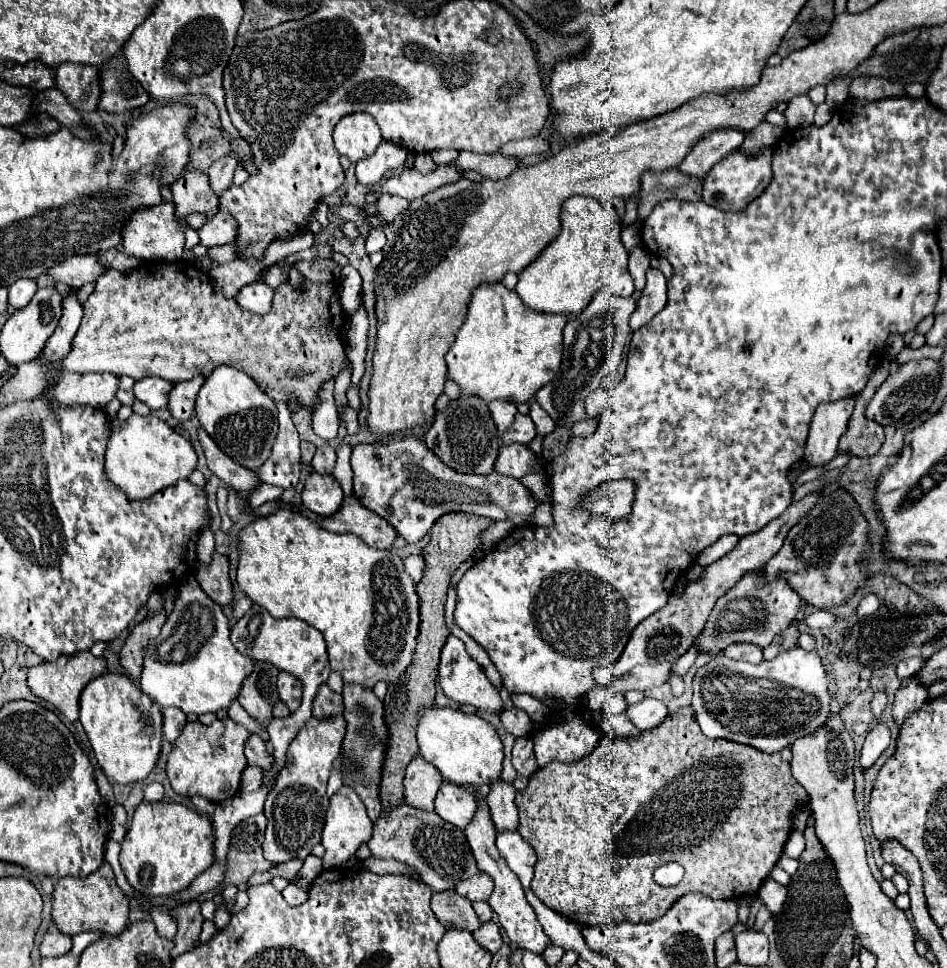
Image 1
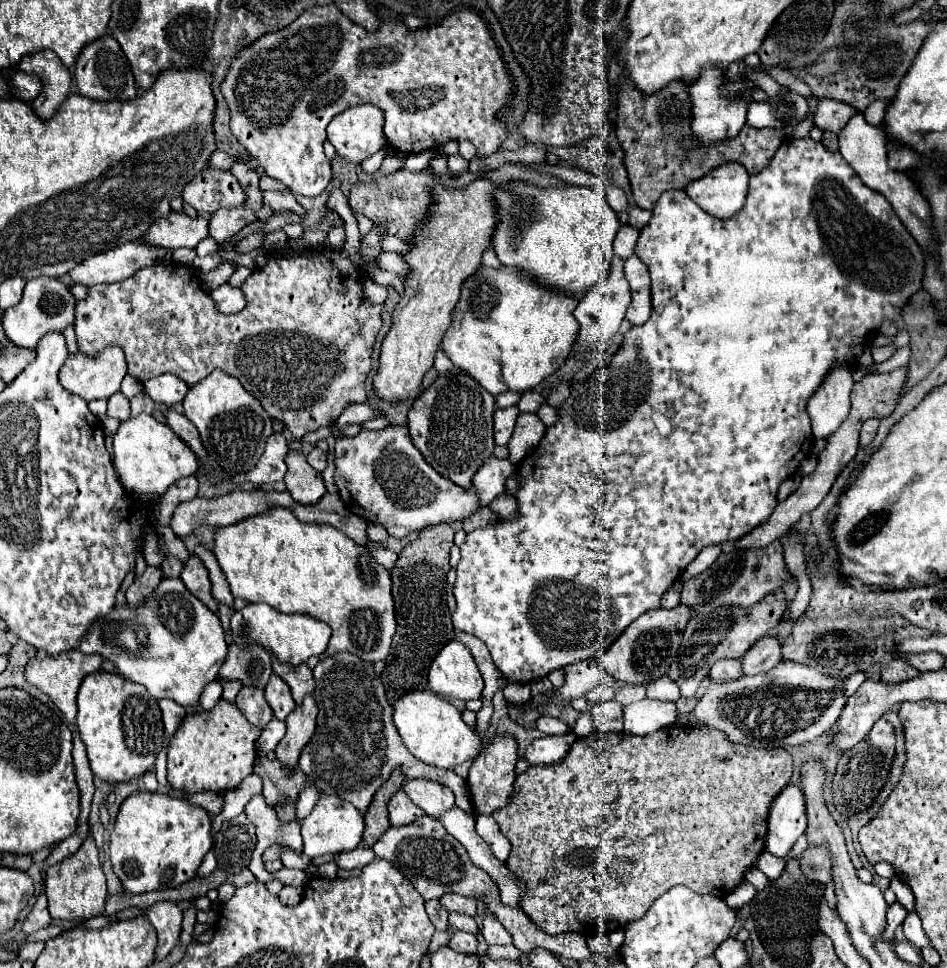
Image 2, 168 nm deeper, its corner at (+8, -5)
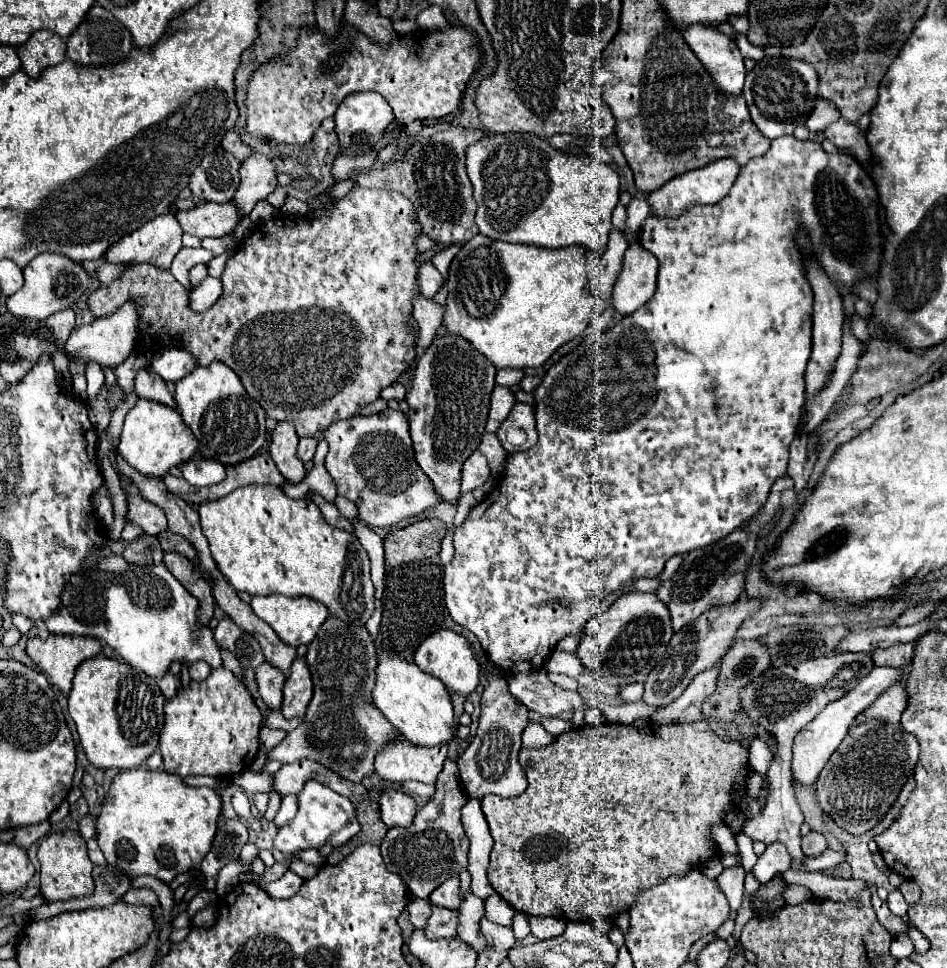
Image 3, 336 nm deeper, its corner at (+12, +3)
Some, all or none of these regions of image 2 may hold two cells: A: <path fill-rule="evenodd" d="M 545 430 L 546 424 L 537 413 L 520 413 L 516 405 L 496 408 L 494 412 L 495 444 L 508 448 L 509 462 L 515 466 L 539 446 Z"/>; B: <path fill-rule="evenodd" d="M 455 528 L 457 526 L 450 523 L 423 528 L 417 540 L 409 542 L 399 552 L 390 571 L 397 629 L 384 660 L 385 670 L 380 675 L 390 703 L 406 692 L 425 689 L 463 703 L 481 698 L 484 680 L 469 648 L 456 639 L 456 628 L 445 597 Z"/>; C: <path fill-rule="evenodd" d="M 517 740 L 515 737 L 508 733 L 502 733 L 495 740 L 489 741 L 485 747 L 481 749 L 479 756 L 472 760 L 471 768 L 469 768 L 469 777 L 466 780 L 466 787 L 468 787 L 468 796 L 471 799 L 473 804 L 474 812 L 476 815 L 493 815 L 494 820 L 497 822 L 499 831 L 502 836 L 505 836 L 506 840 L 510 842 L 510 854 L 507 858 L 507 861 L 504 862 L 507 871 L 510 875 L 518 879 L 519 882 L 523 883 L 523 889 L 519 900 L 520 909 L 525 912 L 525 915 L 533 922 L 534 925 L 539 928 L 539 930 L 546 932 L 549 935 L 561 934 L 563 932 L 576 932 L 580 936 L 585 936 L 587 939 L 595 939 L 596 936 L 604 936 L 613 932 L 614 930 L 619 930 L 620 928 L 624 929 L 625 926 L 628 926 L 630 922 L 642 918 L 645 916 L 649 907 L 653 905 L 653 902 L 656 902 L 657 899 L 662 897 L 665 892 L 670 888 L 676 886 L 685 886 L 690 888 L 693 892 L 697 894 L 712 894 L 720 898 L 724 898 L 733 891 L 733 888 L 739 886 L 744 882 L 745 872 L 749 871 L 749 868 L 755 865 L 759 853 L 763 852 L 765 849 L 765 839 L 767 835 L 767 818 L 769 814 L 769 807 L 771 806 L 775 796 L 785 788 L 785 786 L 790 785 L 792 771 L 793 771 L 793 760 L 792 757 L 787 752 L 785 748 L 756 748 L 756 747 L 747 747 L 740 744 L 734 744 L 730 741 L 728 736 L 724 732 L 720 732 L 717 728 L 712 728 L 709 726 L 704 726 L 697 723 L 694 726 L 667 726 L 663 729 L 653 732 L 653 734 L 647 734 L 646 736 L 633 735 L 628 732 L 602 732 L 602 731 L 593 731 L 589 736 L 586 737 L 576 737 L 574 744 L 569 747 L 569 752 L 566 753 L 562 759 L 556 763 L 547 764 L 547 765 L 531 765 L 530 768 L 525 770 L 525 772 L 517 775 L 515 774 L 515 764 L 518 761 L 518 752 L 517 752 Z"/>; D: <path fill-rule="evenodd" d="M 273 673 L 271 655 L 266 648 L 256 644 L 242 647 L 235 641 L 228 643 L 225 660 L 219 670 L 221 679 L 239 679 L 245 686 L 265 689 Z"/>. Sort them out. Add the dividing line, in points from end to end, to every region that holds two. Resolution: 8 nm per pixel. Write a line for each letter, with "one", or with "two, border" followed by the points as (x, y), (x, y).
A: two, border (519, 412), (513, 429), (506, 446)
B: two, border (455, 639), (449, 641), (433, 657), (429, 664), (426, 673), (428, 688)
C: two, border (518, 775), (514, 780), (514, 790), (509, 801), (504, 806), (497, 808), (493, 814)
D: one

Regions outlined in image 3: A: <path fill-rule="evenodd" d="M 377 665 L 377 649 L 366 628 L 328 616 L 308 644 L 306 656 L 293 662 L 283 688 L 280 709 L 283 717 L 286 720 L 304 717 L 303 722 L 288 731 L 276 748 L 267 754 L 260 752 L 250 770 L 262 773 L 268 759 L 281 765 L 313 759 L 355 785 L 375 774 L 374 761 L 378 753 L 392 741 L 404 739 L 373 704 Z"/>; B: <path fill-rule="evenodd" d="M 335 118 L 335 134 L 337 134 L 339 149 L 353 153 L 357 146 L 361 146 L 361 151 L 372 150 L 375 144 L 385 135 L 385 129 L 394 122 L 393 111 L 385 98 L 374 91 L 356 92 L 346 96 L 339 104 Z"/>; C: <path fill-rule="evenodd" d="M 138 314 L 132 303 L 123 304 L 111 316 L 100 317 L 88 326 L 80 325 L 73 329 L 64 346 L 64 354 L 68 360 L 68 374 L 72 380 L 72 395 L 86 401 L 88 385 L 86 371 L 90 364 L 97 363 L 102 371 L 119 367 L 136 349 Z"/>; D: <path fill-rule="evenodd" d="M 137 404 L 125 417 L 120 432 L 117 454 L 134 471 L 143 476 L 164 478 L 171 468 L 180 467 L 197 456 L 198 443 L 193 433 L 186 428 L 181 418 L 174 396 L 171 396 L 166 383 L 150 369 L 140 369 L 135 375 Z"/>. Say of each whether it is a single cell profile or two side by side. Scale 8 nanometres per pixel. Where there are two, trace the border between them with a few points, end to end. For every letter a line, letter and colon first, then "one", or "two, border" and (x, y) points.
A: two, border (304, 658), (312, 683), (312, 696), (303, 714), (304, 716)
B: one
C: one
D: two, border (139, 398), (145, 397), (176, 409)

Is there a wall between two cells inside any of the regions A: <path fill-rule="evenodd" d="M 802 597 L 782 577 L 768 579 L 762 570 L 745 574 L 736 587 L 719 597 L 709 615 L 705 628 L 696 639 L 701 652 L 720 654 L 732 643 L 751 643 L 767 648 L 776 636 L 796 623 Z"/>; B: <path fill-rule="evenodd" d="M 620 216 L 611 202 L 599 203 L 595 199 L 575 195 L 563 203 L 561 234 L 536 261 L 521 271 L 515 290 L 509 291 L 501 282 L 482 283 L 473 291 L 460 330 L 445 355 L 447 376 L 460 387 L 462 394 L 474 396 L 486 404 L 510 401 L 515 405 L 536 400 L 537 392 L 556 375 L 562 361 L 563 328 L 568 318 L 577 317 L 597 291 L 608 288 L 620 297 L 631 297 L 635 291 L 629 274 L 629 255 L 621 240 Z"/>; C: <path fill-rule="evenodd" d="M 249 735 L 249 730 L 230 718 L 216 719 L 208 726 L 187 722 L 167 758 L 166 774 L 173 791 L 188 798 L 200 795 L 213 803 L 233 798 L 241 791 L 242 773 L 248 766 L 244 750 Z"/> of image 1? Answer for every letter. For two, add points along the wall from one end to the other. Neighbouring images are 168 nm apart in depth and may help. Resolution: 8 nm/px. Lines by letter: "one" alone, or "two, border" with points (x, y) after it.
A: one
B: two, border (515, 290), (519, 299), (536, 313), (563, 314), (567, 318)
C: one

